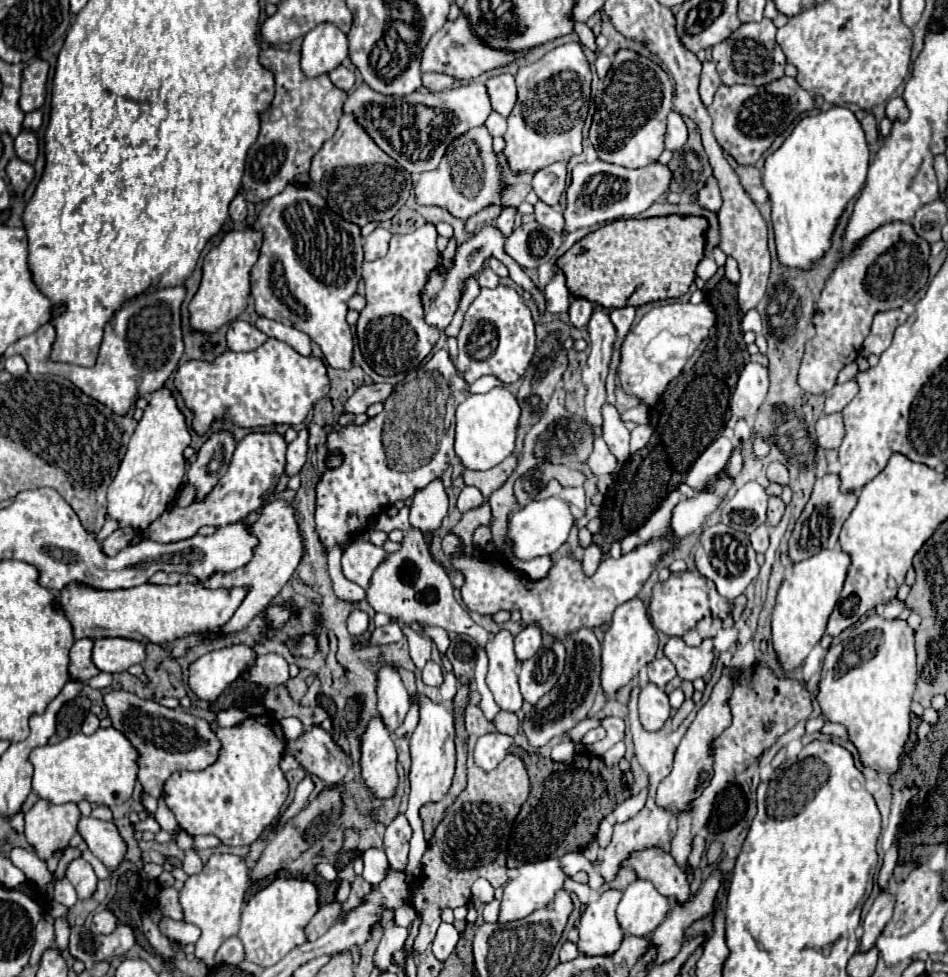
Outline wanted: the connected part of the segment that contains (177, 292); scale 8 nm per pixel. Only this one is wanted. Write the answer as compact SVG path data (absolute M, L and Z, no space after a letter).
M173 287L155 293L143 293L125 303L123 309L119 309L107 323L97 363L89 369L49 361L49 349L55 337L55 329L49 323L39 327L35 333L21 337L5 351L3 357L21 355L27 361L31 373L53 373L69 377L69 381L73 381L85 395L103 403L117 415L127 415L139 397L161 389L169 375L177 369L177 363L183 355L179 315L183 299L185 287Z

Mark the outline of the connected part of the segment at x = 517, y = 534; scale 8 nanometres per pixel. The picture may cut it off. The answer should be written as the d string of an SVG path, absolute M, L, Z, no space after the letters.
M547 497L541 501L531 501L511 515L507 523L507 539L511 541L513 555L521 561L529 561L537 555L555 553L567 541L571 527L573 515L569 511L569 505L565 505L565 501L561 501L559 497Z

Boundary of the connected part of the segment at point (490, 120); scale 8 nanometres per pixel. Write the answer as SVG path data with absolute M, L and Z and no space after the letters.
M491 113L485 121L485 127L487 131L495 137L495 135L503 135L505 129L507 129L507 123L505 123L505 117L501 117L499 113Z

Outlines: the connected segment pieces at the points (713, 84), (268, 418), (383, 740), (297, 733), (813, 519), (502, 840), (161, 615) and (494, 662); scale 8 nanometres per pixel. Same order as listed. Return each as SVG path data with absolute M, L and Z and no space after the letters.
M705 61L703 69L701 69L701 85L699 85L699 95L705 105L709 105L713 101L713 95L719 89L719 85L721 85L721 79L719 79L715 65L711 61Z
M267 339L261 347L249 353L233 353L225 351L213 361L199 361L191 359L175 371L175 389L181 393L185 407L193 413L193 431L197 435L209 435L211 425L217 419L229 415L235 427L255 429L255 427L269 427L269 425L299 425L307 419L309 411L315 403L329 393L329 379L327 369L321 359L317 357L301 357L295 349L285 345L277 339Z
M371 717L361 735L361 777L367 787L379 797L387 799L395 793L397 787L397 753L391 739L391 731L383 719Z
M295 717L281 719L279 723L281 723L281 729L283 729L283 733L285 733L287 741L295 741L295 739L299 739L299 737L305 733L305 729L303 729L303 723L301 723L299 719L295 719Z
M825 475L821 477L811 493L809 503L805 505L793 535L789 539L789 557L791 561L801 561L805 557L811 557L813 553L819 553L821 549L833 549L839 539L839 531L845 523L845 519L851 515L853 507L857 505L857 495L855 491L841 491L841 479L839 475Z
M467 705L465 709L465 725L469 733L469 761L467 761L467 787L455 799L453 805L447 807L445 817L435 827L435 835L427 845L421 859L421 875L413 881L413 891L409 905L421 915L419 935L415 939L413 951L415 955L425 953L425 949L433 943L437 925L441 923L443 907L459 907L469 901L471 885L475 879L485 877L497 889L507 883L507 841L511 835L513 821L527 801L529 779L523 767L523 761L501 763L495 771L483 771L473 763L473 745L481 735L493 733L495 725L483 717L477 705Z
M69 583L55 597L63 615L73 627L75 639L101 639L101 637L123 637L139 643L167 645L187 635L203 635L205 641L217 641L225 635L221 627L233 617L237 607L243 603L247 587L231 589L207 589L199 583L177 583L177 585L137 585L131 589L93 589L85 583Z
M499 631L491 643L487 643L489 671L487 685L495 697L495 703L503 711L517 713L523 705L521 691L517 689L517 657L513 651L513 635Z

